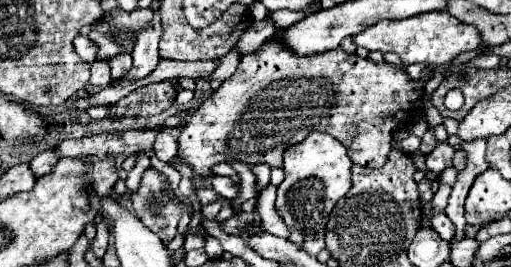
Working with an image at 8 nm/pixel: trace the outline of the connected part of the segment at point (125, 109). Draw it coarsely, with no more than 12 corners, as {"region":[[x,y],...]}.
{"region":[[176,81],[136,89],[112,105],[118,117],[150,117],[178,95]]}

